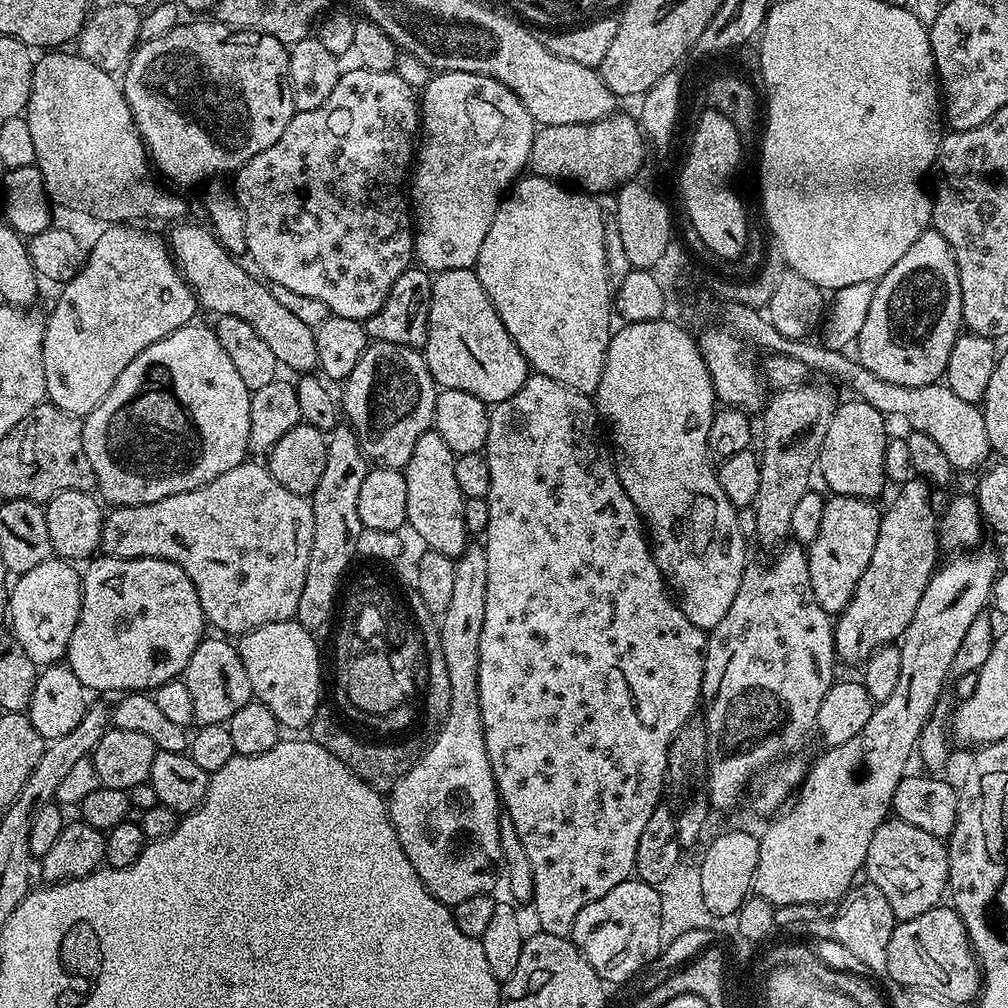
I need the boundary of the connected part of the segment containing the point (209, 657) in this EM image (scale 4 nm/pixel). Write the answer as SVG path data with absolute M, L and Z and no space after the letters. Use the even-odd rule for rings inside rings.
M216 634L201 640L194 654L190 654L190 662L182 679L194 702L197 725L227 724L230 718L234 718L234 714L238 714L238 710L242 710L242 706L254 699L246 666L242 666L239 647L231 639Z

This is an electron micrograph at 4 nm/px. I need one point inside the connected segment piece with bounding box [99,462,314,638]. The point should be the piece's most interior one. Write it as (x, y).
(244, 540)

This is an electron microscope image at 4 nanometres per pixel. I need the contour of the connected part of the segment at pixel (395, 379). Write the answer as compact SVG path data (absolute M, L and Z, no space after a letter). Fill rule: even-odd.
M381 340L369 343L362 358L358 358L358 366L343 381L344 400L342 396L342 412L347 423L352 425L358 438L358 446L364 451L369 465L377 468L399 468L403 470L410 462L410 454L414 454L414 445L424 432L432 428L432 415L438 385L433 380L428 364L423 355L415 348L407 348L394 342Z

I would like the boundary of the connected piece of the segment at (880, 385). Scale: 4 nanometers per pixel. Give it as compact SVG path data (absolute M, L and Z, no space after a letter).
M852 358L840 360L840 377L836 382L843 387L848 386L857 399L866 401L885 416L900 416L907 420L913 431L926 433L957 471L979 469L988 462L988 456L991 457L983 411L976 404L961 400L945 383L937 382L924 387L898 386L876 378L864 364Z

